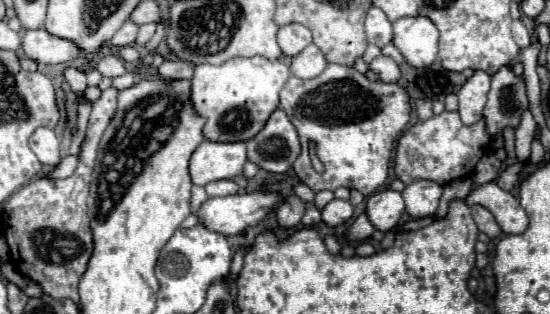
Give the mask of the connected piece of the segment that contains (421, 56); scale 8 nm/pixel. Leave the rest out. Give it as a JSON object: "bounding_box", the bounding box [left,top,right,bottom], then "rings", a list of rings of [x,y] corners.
{"bounding_box":[392,16,438,68],"rings":[[[408,16],[394,22],[392,44],[414,68],[430,66],[438,56],[438,28],[426,16]]]}

